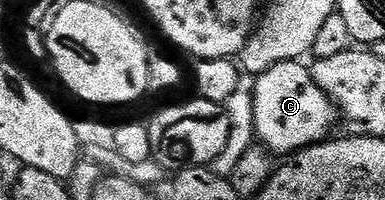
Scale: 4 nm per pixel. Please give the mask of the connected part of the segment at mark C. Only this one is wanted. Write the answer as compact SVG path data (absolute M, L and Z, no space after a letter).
M287 60L278 66L270 66L270 70L255 77L251 90L254 94L256 139L261 145L264 143L270 151L295 154L303 148L309 148L311 144L322 144L333 135L332 127L338 121L336 103L324 93L318 82L314 82L311 67L307 63L304 65L300 60Z

